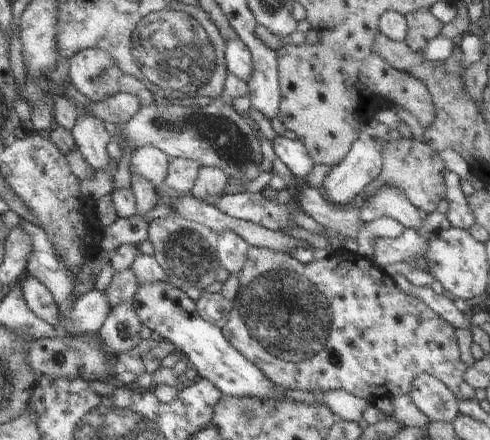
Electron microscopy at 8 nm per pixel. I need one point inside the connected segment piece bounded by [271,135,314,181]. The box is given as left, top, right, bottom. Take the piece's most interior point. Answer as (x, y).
(292, 153)

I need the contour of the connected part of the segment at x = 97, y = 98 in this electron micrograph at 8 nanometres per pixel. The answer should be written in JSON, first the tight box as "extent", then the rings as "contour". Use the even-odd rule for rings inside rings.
{"extent":[68,48,124,103],"contour":[[[97,48],[83,49],[75,53],[68,62],[70,82],[89,100],[99,103],[107,96],[121,93],[119,78],[124,72],[109,52]]]}

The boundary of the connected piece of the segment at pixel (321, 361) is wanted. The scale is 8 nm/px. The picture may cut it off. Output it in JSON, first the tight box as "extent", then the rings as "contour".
{"extent":[220,246,474,404],"contour":[[[251,246],[245,252],[243,268],[235,276],[237,276],[239,284],[235,296],[230,300],[231,310],[229,310],[229,318],[227,318],[225,326],[220,328],[220,331],[223,333],[225,340],[233,348],[236,348],[237,352],[241,353],[241,356],[249,360],[269,382],[287,388],[287,390],[307,390],[310,392],[342,390],[373,404],[375,398],[407,395],[409,388],[411,388],[411,380],[417,374],[425,372],[425,374],[440,380],[456,400],[471,400],[471,398],[474,398],[474,389],[469,384],[465,384],[463,378],[461,378],[466,366],[459,360],[459,350],[457,350],[457,342],[455,342],[455,332],[457,330],[450,324],[447,324],[431,308],[425,306],[423,302],[403,294],[401,290],[397,290],[392,279],[367,258],[363,258],[357,253],[351,253],[344,248],[339,248],[338,250],[330,251],[322,259],[313,259],[308,263],[300,263],[287,253],[273,252],[265,248]]]}

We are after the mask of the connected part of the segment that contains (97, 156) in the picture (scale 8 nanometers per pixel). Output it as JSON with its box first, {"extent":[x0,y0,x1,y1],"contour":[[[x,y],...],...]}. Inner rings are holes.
{"extent":[72,114,113,170],"contour":[[[85,114],[77,120],[72,133],[81,154],[94,169],[107,170],[113,164],[113,158],[107,150],[111,136],[99,118],[95,118],[93,114]]]}

